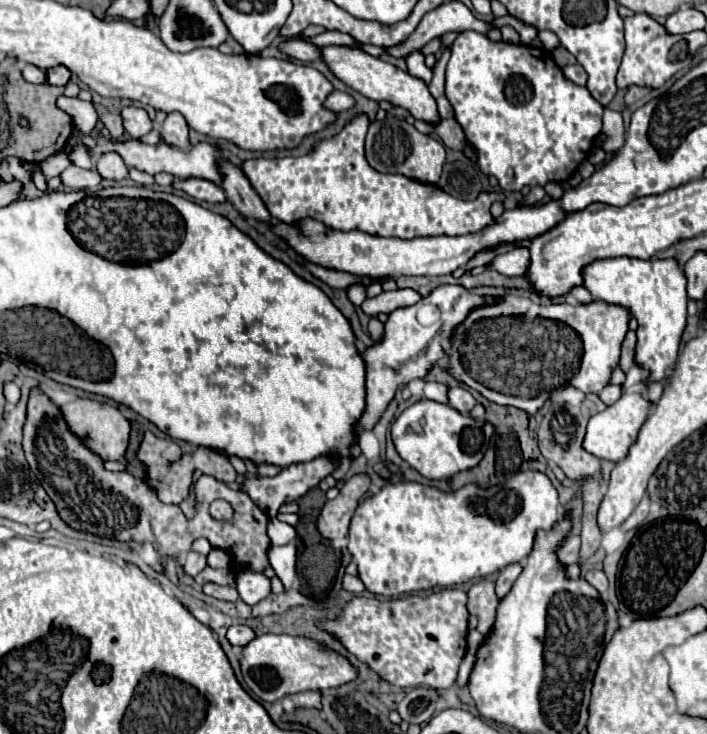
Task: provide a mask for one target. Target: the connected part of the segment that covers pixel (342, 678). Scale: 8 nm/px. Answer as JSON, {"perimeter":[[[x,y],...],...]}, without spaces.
{"perimeter":[[[273,633],[255,637],[247,647],[243,647],[241,671],[247,687],[263,701],[277,701],[285,695],[301,691],[331,689],[355,681],[359,677],[359,669],[351,665],[347,657],[333,651],[325,643],[307,637],[273,635]]]}

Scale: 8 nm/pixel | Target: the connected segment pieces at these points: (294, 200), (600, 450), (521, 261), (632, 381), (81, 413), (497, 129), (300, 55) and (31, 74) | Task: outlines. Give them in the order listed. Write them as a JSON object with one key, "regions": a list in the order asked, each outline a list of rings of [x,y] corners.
{"regions":[[[[359,115],[339,135],[323,141],[315,153],[305,157],[253,159],[241,163],[241,169],[263,199],[271,217],[285,223],[313,217],[339,231],[359,229],[371,235],[399,239],[467,235],[495,223],[489,207],[503,199],[499,193],[481,193],[475,201],[461,201],[437,185],[419,183],[405,175],[383,175],[369,167],[363,155],[367,125],[367,117]]],[[[625,391],[621,399],[613,405],[609,405],[603,413],[597,413],[591,417],[587,425],[587,435],[583,441],[583,447],[593,453],[599,459],[609,459],[609,461],[621,461],[627,457],[627,449],[635,443],[635,437],[639,435],[639,429],[643,427],[643,421],[647,421],[653,401],[641,395],[641,391]]],[[[515,247],[513,251],[505,253],[505,255],[497,255],[491,263],[481,267],[475,267],[470,270],[472,275],[484,272],[485,269],[495,269],[503,275],[527,275],[531,265],[531,257],[529,257],[529,249],[527,247]]],[[[633,365],[627,373],[627,379],[623,383],[623,389],[629,389],[633,385],[643,385],[643,377],[647,377],[647,373],[643,373],[643,369],[639,369],[639,365]]],[[[75,399],[67,405],[61,407],[69,429],[79,435],[83,439],[83,443],[97,453],[101,459],[105,461],[121,461],[127,449],[127,441],[129,441],[129,431],[131,431],[131,423],[123,417],[123,413],[109,403],[99,403],[93,399]]],[[[461,31],[457,35],[457,39],[453,41],[453,47],[451,47],[451,59],[447,63],[447,85],[445,85],[445,95],[449,99],[449,103],[453,105],[453,111],[455,111],[455,119],[457,123],[463,127],[465,131],[465,137],[467,137],[467,143],[473,147],[473,151],[477,153],[477,165],[479,169],[487,175],[487,177],[497,177],[499,181],[499,187],[503,191],[519,191],[521,187],[529,185],[529,187],[535,187],[535,185],[545,185],[547,181],[565,181],[569,179],[577,167],[587,159],[587,153],[591,149],[591,143],[593,139],[601,133],[601,117],[603,117],[603,105],[599,105],[599,101],[595,101],[591,97],[591,93],[585,89],[585,87],[579,87],[571,81],[567,81],[561,73],[561,69],[557,67],[557,63],[553,61],[551,53],[545,51],[545,49],[537,49],[537,47],[527,47],[527,45],[511,45],[511,43],[505,43],[505,41],[491,41],[487,35],[481,35],[477,31]]],[[[287,39],[279,45],[279,49],[283,53],[287,53],[289,57],[293,59],[299,59],[299,61],[315,61],[315,59],[321,59],[321,49],[309,41],[303,41],[303,39]]],[[[25,65],[23,67],[23,77],[29,81],[29,83],[45,83],[45,71],[35,67],[35,65]]]]}

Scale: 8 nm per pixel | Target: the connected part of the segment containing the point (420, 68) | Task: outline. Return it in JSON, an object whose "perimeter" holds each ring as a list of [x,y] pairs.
{"perimeter":[[[415,51],[415,53],[411,53],[405,61],[407,61],[407,71],[413,75],[413,77],[419,77],[419,79],[423,79],[425,83],[429,83],[431,81],[431,69],[425,65],[425,61],[423,61],[425,57],[419,53],[419,51]]]}

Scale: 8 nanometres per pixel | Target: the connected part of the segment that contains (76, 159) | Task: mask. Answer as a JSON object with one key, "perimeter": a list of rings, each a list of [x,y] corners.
{"perimeter":[[[71,139],[71,143],[75,143],[75,145],[77,145],[77,147],[75,147],[75,151],[69,155],[71,163],[75,163],[77,167],[83,167],[83,169],[93,169],[93,159],[89,157],[87,147],[85,147],[85,145],[81,145],[77,139]]]}

